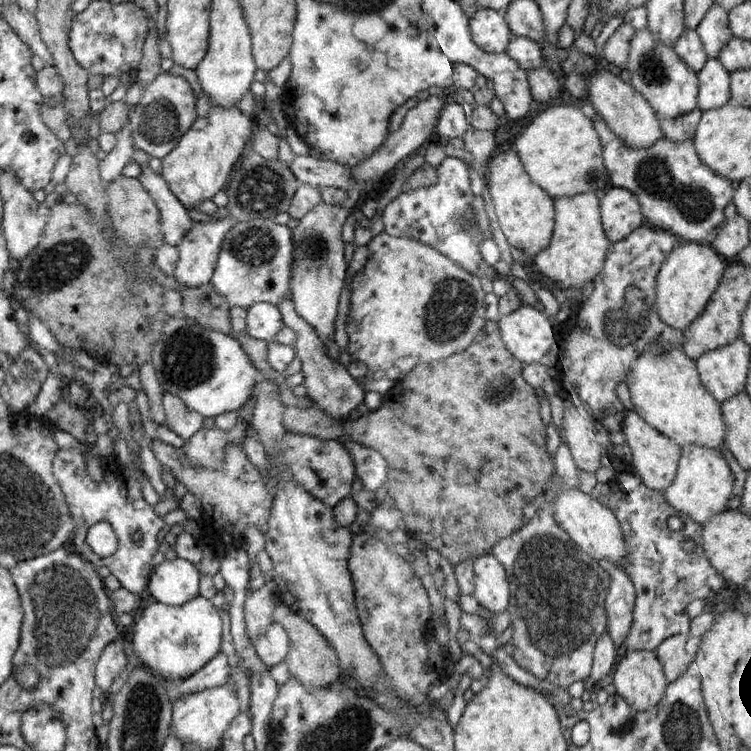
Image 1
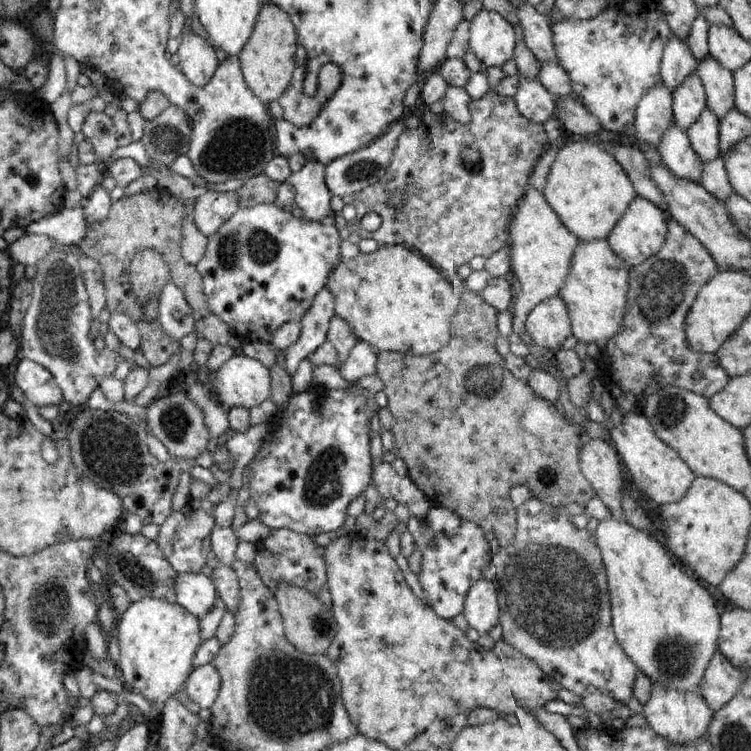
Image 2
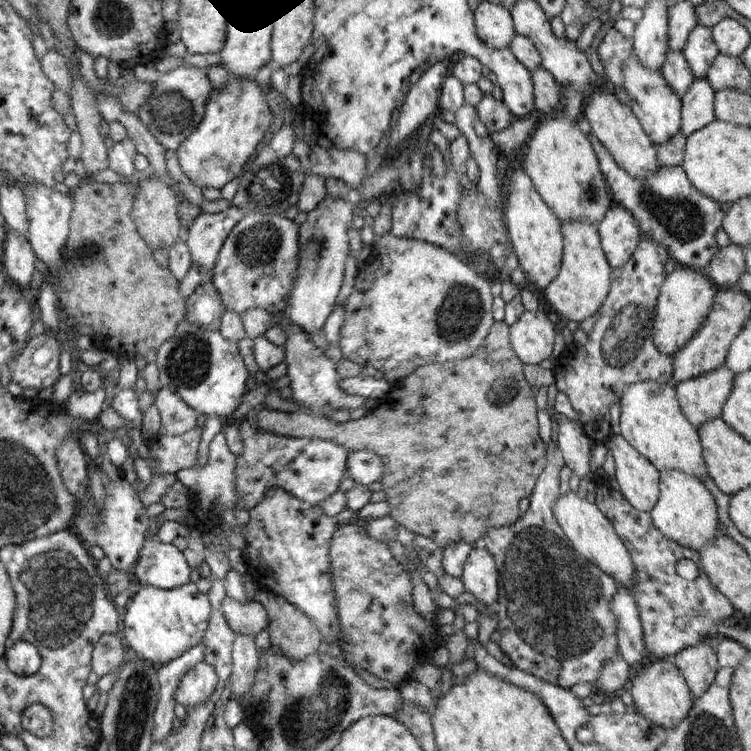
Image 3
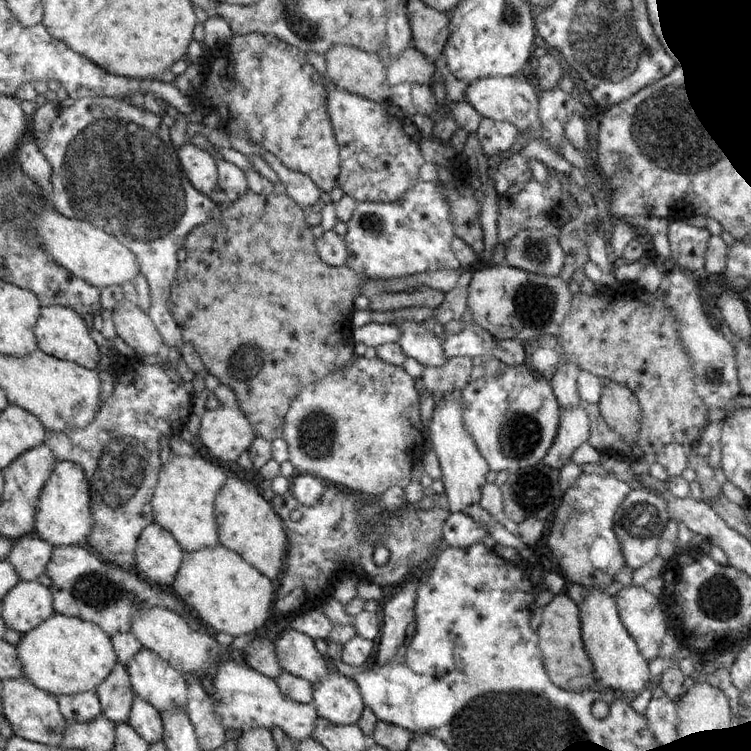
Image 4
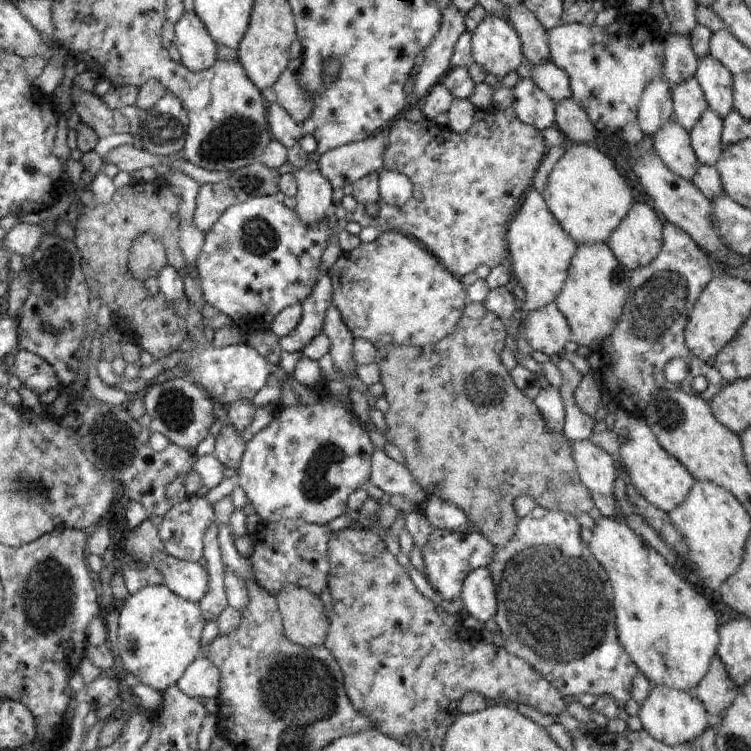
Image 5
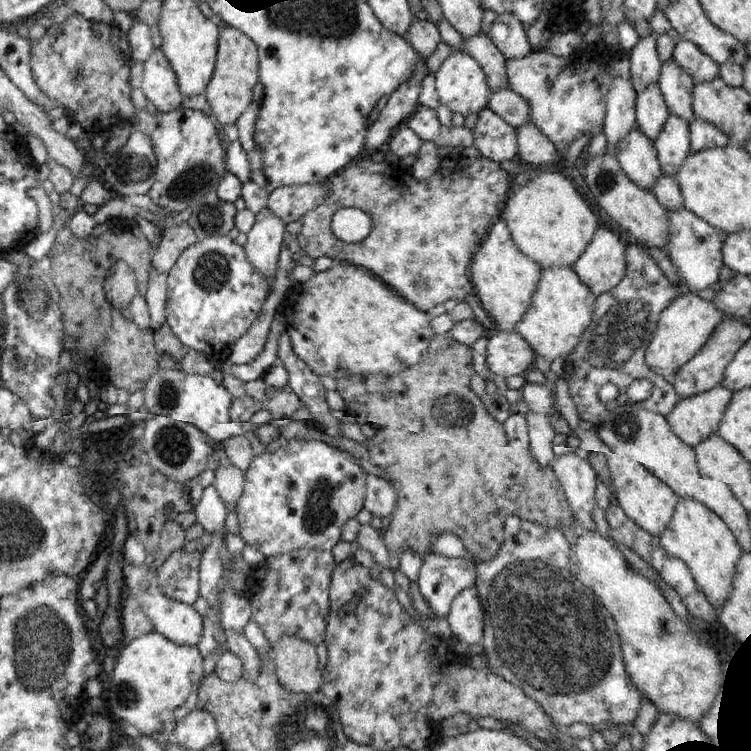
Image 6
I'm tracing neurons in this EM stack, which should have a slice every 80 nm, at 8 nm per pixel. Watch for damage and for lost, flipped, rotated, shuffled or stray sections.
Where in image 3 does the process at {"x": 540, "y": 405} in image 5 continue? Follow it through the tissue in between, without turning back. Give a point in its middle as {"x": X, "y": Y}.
{"x": 556, "y": 618}

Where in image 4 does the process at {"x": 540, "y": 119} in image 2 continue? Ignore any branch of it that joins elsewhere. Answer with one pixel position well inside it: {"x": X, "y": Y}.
{"x": 295, "y": 651}

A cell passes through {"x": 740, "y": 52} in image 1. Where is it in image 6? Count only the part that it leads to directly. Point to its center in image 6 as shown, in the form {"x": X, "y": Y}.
{"x": 733, "y": 110}

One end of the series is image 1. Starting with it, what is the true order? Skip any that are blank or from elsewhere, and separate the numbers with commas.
1, 3, 4, 6, 5, 2

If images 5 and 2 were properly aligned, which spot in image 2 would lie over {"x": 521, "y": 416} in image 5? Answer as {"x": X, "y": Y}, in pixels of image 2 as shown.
{"x": 519, "y": 406}

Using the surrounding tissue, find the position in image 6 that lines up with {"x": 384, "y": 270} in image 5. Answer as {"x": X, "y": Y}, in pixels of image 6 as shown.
{"x": 335, "y": 303}

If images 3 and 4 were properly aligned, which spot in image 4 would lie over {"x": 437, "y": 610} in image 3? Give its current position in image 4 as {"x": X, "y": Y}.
{"x": 226, "y": 125}

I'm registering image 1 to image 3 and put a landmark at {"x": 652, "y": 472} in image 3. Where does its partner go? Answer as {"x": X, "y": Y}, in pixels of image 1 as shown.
{"x": 672, "y": 454}

